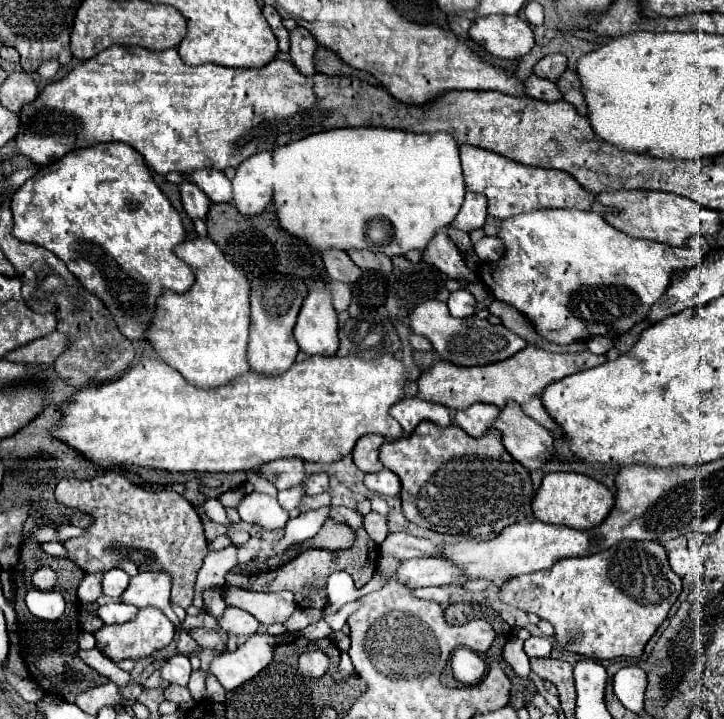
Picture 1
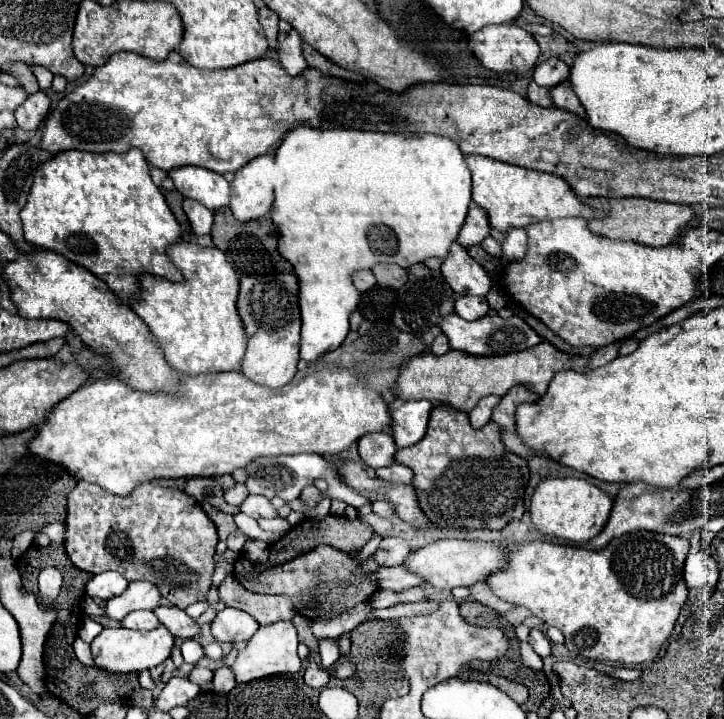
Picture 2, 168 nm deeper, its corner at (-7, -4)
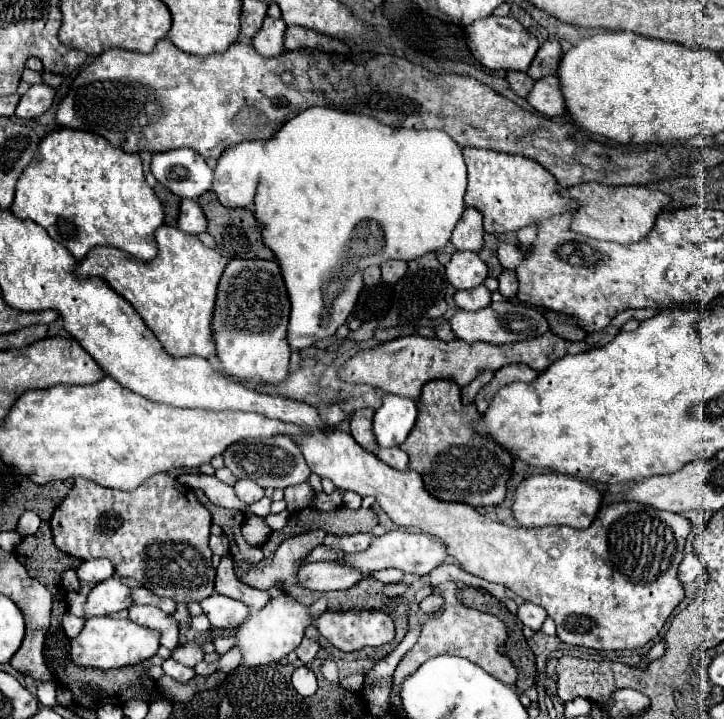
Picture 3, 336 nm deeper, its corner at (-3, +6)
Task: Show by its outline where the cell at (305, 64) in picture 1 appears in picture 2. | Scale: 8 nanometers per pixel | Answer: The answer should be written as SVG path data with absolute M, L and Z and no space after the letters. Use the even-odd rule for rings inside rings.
M297 30L279 34L279 62L283 64L285 72L291 76L297 76L303 70L307 70L301 48L303 48L303 40Z

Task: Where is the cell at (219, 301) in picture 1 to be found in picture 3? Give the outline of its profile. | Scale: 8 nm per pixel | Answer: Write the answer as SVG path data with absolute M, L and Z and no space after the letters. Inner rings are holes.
M159 226L155 230L155 240L159 252L149 262L113 246L97 246L77 264L75 274L79 274L79 278L95 276L105 280L139 312L147 328L169 354L199 354L209 358L213 356L215 346L215 342L211 342L211 310L215 308L217 284L227 266L227 258L217 250L203 246L197 236L183 234L173 226Z

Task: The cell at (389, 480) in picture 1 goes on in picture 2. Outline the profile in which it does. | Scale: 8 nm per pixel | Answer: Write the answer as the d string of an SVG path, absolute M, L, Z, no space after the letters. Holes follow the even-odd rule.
M391 464L387 468L379 468L377 478L383 482L391 482L391 484L411 484L413 480L413 472L409 468L405 468L403 464Z

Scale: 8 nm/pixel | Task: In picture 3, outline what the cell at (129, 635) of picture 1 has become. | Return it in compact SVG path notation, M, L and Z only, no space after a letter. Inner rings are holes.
M87 618L83 630L71 638L71 660L75 666L111 670L123 666L135 666L159 650L159 634L145 626L139 626L131 620L115 620L115 618Z

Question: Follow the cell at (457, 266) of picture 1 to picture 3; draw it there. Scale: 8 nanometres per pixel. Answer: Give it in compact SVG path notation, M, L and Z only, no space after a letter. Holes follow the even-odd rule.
M453 252L449 264L445 266L447 278L449 282L457 288L457 290L471 290L479 284L483 284L483 280L489 274L487 264L471 252Z

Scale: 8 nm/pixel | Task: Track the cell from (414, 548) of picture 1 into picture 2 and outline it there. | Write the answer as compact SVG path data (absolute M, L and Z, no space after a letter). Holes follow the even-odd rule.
M383 538L377 552L373 554L379 566L401 566L413 548L403 538Z

